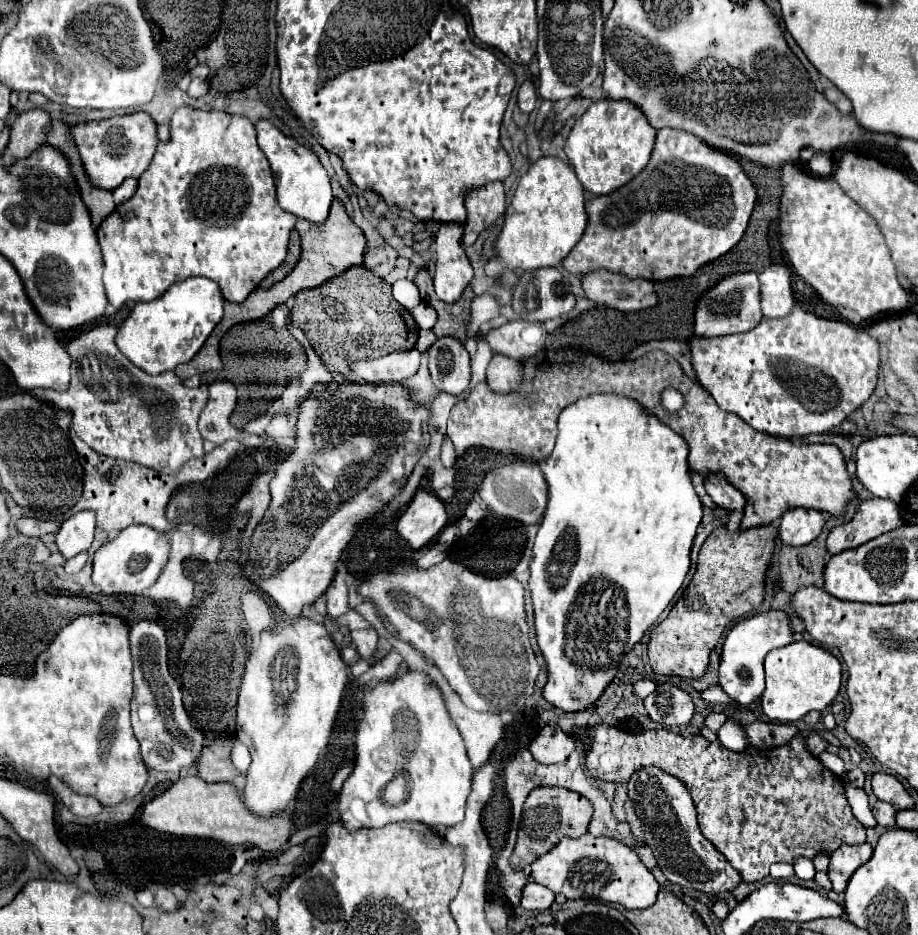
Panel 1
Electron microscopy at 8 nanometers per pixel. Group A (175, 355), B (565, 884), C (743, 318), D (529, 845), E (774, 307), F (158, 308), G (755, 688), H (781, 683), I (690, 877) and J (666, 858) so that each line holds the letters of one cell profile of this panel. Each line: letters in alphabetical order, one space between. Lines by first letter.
A F
B
C
D
E
G
H
I J

